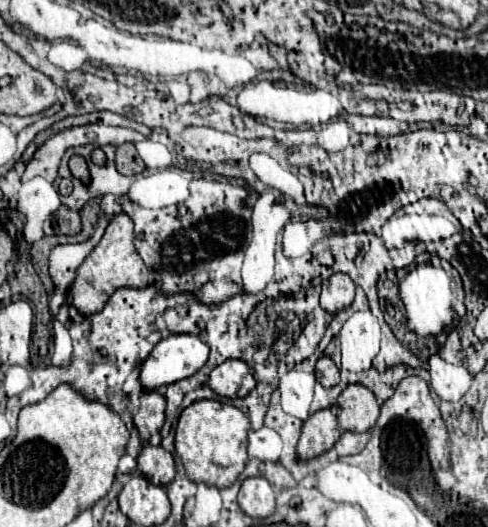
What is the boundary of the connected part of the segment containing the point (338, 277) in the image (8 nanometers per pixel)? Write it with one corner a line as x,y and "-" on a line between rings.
332,274
324,284
322,284
322,294
320,294
320,306
326,308
328,312
336,314
344,310
346,306
352,304
354,300
354,282
346,274

